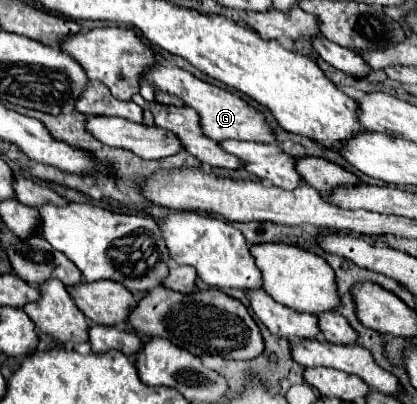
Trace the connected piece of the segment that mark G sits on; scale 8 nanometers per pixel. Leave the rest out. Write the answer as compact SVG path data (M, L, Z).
M156 61L142 77L140 77L140 95L148 101L154 101L156 93L168 93L184 101L184 105L192 107L200 115L200 127L202 133L214 141L224 139L242 139L242 141L260 141L260 143L272 143L274 135L272 129L266 125L262 115L252 109L244 99L240 99L236 93L230 93L228 89L216 87L212 83L196 79L192 73L180 69L180 67L168 67L160 61Z

